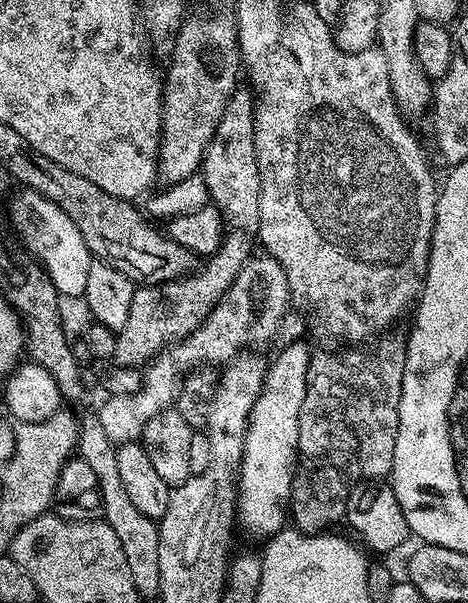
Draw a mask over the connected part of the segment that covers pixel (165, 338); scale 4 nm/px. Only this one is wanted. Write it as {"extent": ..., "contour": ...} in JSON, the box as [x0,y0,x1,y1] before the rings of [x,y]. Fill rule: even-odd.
{"extent":[113,90,260,368],"contour":[[[235,90],[228,106],[224,106],[224,118],[220,118],[220,126],[216,126],[216,134],[212,134],[212,142],[208,142],[208,150],[202,159],[200,174],[208,186],[210,203],[220,210],[222,215],[222,245],[212,255],[205,257],[206,264],[190,273],[181,280],[169,280],[166,284],[157,286],[138,286],[132,294],[132,307],[128,310],[128,322],[119,330],[114,351],[113,363],[120,368],[138,368],[145,366],[158,355],[159,352],[187,340],[197,328],[209,318],[211,310],[222,301],[222,296],[232,282],[240,274],[240,270],[252,258],[258,240],[260,226],[260,170],[256,162],[256,142],[254,141],[254,108],[256,96],[253,91],[242,92]]]}

